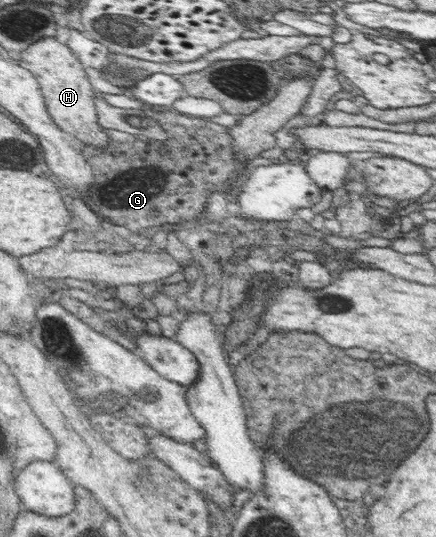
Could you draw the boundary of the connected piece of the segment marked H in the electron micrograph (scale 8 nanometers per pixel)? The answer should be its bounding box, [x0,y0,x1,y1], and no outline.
[17,37,111,149]

